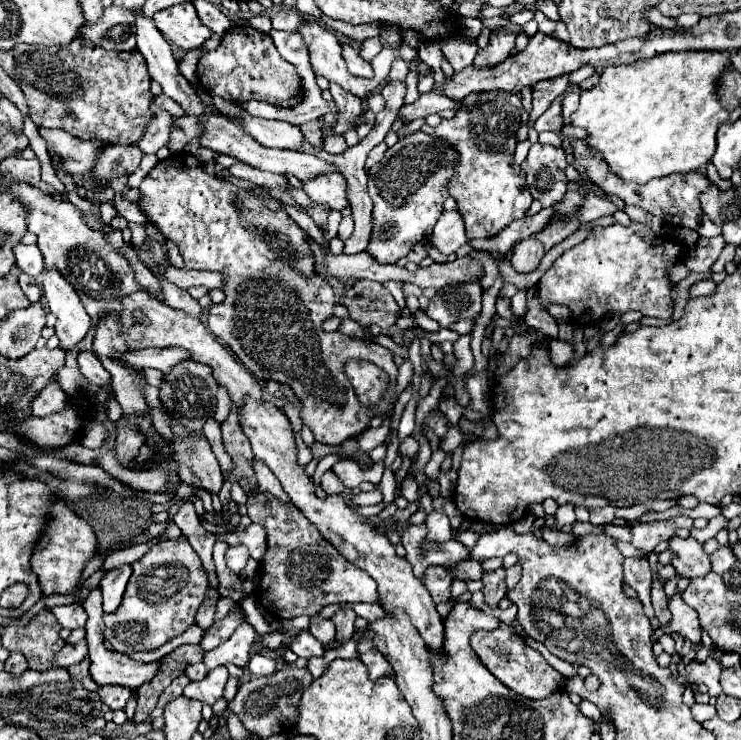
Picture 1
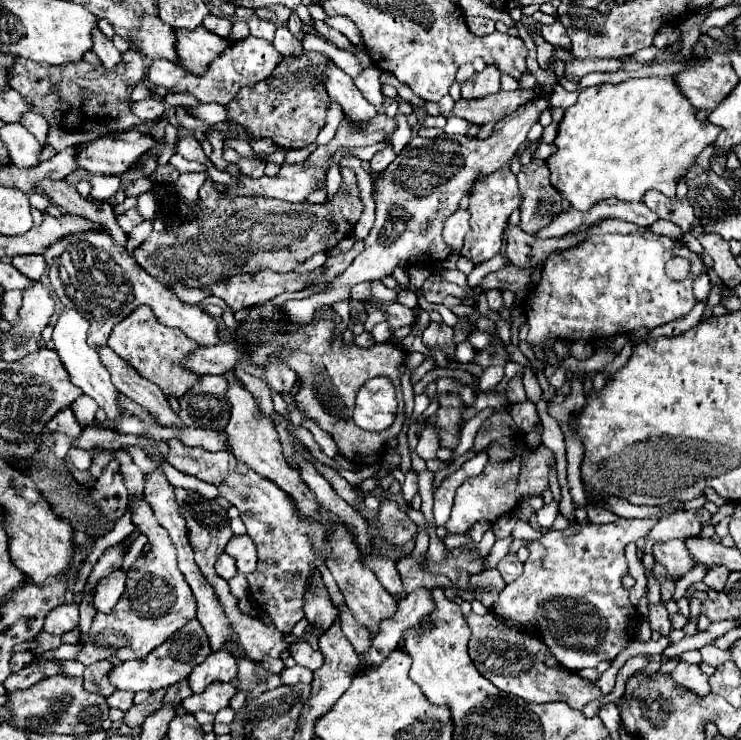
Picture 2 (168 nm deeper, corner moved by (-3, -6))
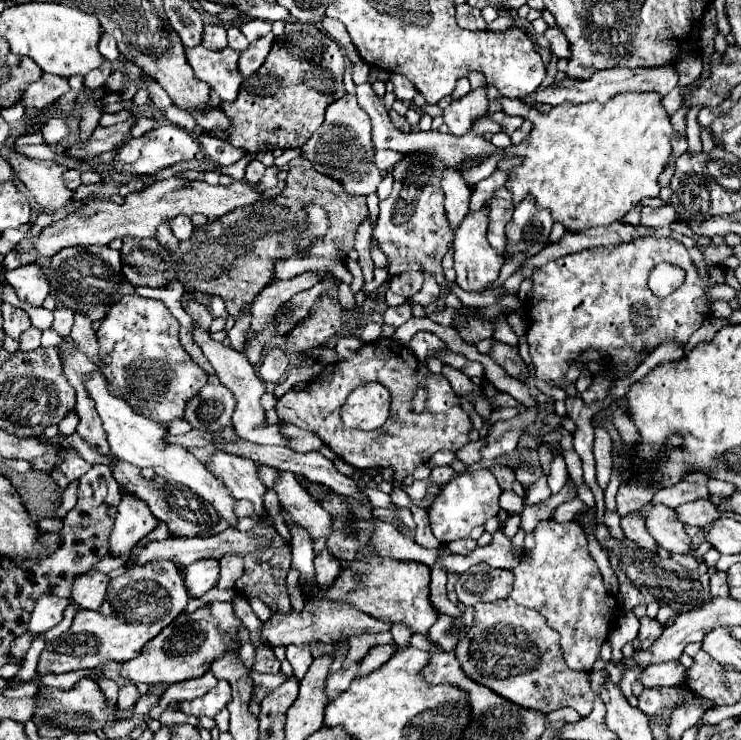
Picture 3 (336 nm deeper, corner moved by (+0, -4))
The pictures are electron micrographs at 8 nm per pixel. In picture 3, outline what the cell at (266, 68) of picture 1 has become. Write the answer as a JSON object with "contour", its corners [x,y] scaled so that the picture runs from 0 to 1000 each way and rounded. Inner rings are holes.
{"contour":[[[363,43],[360,49],[344,54],[336,59],[336,65],[331,70],[325,70],[323,76],[323,97],[328,100],[328,105],[336,105],[341,97],[350,95],[350,89],[358,84],[366,62],[368,62],[368,43]]]}

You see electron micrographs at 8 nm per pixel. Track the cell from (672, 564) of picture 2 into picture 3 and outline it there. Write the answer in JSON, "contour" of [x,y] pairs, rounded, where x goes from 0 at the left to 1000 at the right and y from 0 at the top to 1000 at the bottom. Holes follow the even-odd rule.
{"contour":[[[849,692],[846,697],[838,697],[838,716],[849,730],[860,732],[868,743],[884,746],[884,730],[876,727],[870,703],[862,697],[862,692]]]}

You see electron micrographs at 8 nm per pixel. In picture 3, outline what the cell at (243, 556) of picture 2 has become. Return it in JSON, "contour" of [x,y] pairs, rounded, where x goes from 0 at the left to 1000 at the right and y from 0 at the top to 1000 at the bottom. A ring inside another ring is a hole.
{"contour":[[[304,751],[296,757],[298,765],[298,778],[296,786],[290,789],[296,797],[309,797],[317,792],[320,781],[328,776],[328,754],[320,751]]]}

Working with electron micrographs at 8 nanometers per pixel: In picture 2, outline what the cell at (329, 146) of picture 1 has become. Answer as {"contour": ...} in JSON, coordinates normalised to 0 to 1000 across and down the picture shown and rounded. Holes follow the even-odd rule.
{"contour":[[[462,227],[462,251],[456,262],[437,276],[389,276],[370,268],[318,268],[302,270],[302,262],[289,251],[283,241],[270,254],[270,270],[275,276],[275,295],[246,303],[238,311],[205,314],[189,335],[184,335],[184,354],[216,381],[232,386],[238,378],[270,389],[302,378],[327,368],[370,365],[389,368],[424,346],[426,341],[443,341],[462,322],[472,319],[478,303],[489,289],[489,273],[483,265],[480,235],[472,227]]]}

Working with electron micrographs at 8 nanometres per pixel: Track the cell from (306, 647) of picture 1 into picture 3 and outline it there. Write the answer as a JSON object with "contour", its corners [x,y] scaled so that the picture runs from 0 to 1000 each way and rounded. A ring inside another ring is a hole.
{"contour":[[[387,873],[385,878],[387,878],[387,895],[395,900],[395,914],[406,919],[422,895],[417,873]]]}

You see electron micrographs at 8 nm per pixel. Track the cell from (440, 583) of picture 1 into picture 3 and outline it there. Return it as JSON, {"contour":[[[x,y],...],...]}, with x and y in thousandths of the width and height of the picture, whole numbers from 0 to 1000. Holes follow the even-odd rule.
{"contour":[[[484,895],[474,897],[468,905],[457,905],[457,908],[447,911],[447,914],[439,919],[439,938],[441,938],[444,949],[447,949],[449,943],[455,943],[455,938],[460,938],[463,932],[468,932],[468,930],[471,930],[474,919],[479,916],[482,900],[484,900]]]}

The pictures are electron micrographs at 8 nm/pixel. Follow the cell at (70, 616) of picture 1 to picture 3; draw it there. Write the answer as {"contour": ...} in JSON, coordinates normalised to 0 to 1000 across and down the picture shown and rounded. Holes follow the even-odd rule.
{"contour":[[[72,803],[55,805],[47,814],[47,822],[45,822],[45,830],[42,830],[42,841],[39,841],[39,851],[45,857],[53,857],[53,854],[63,854],[74,843],[80,843],[90,816],[93,816],[90,808],[77,808]]]}

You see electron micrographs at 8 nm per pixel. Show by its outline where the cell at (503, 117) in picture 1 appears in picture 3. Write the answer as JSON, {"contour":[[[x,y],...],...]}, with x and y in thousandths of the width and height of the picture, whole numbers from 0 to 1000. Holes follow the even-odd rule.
{"contour":[[[644,284],[628,292],[628,297],[622,300],[622,305],[614,314],[614,324],[611,324],[611,351],[614,351],[614,368],[617,368],[617,384],[628,392],[628,395],[655,395],[671,376],[673,376],[673,365],[682,354],[682,349],[676,343],[671,343],[671,338],[665,338],[657,327],[657,284]]]}

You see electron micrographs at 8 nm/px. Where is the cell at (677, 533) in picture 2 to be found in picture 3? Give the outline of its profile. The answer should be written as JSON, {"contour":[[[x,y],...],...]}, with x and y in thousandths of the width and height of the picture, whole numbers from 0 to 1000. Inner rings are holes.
{"contour":[[[951,673],[919,681],[911,689],[914,689],[919,705],[927,705],[927,708],[935,708],[935,711],[943,711],[943,714],[973,700],[973,692],[968,689],[968,684],[960,676],[951,676]]]}

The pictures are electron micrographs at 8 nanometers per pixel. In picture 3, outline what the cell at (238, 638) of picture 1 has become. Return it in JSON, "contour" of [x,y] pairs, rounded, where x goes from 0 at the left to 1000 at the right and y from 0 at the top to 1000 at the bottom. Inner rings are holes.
{"contour":[[[279,908],[279,911],[271,914],[271,916],[250,919],[250,922],[242,922],[239,927],[228,927],[228,930],[217,938],[215,949],[204,957],[201,968],[204,968],[204,970],[215,970],[215,965],[217,965],[228,951],[233,951],[233,949],[247,949],[247,946],[263,946],[263,943],[279,938],[290,924],[293,924],[293,916],[290,916],[285,908]]]}

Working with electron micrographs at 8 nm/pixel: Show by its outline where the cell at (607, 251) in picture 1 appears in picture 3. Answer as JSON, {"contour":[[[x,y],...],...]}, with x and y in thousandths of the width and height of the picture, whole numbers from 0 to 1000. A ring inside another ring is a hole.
{"contour":[[[857,322],[854,327],[795,335],[730,359],[719,370],[719,397],[711,408],[717,441],[711,459],[722,492],[722,508],[752,516],[765,505],[773,486],[792,470],[816,478],[825,497],[838,505],[854,503],[889,465],[908,459],[919,468],[960,427],[954,392],[978,381],[978,365],[955,359],[957,373],[946,376],[927,335],[906,322]],[[887,354],[903,354],[924,365],[924,381],[906,400],[889,405],[873,386],[873,373]]]}

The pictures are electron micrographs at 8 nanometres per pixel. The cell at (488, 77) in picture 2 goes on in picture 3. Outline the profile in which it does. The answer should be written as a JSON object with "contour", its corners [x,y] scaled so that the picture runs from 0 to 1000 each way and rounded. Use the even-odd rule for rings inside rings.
{"contour":[[[652,116],[619,135],[611,135],[598,151],[598,165],[606,170],[606,178],[611,184],[628,184],[638,165],[657,151],[657,141],[660,138]]]}

